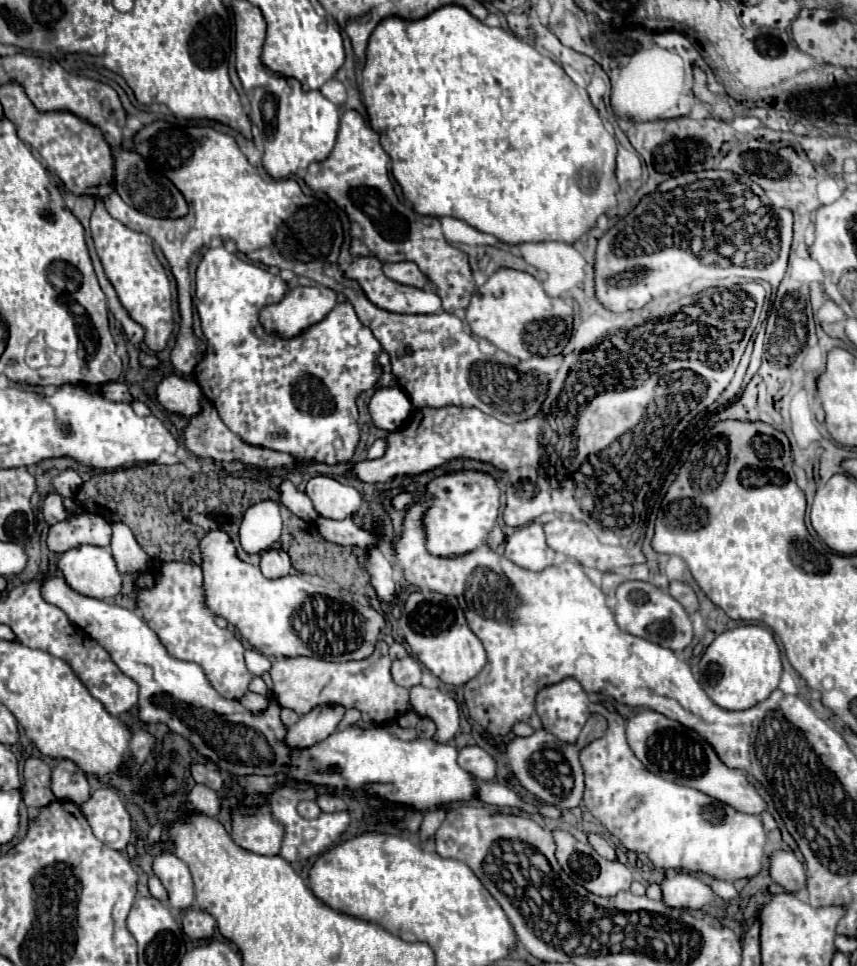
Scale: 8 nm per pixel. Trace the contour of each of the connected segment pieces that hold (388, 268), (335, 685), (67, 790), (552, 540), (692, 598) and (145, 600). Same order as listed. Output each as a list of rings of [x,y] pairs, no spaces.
[[[413,261],[383,263],[383,273],[401,285],[409,285],[409,287],[417,287],[417,289],[427,289],[431,285],[429,277],[425,273],[421,273]]]
[[[379,641],[375,653],[361,661],[329,663],[313,657],[293,657],[275,661],[271,667],[273,693],[281,707],[293,709],[299,715],[309,713],[321,703],[343,705],[347,709],[355,707],[361,711],[363,721],[371,725],[385,725],[387,721],[409,711],[409,691],[395,685],[391,673],[391,657],[385,641]]]
[[[59,761],[51,775],[51,791],[57,799],[67,799],[77,805],[89,799],[87,775],[71,761]]]
[[[555,519],[551,523],[545,525],[545,533],[547,533],[547,545],[557,551],[567,555],[569,559],[579,561],[585,567],[593,567],[593,569],[601,569],[601,571],[613,571],[625,565],[635,565],[635,563],[643,563],[645,555],[641,553],[641,545],[633,545],[633,547],[611,547],[611,545],[601,545],[597,541],[597,537],[591,535],[591,529],[587,525],[583,525],[581,521],[563,521],[563,519]]]
[[[671,581],[671,583],[669,583],[669,595],[675,597],[675,599],[687,609],[687,613],[695,613],[695,611],[699,611],[697,595],[695,595],[695,591],[693,591],[687,583]]]
[[[163,563],[161,577],[151,589],[143,589],[137,595],[139,611],[149,627],[159,635],[161,643],[167,645],[167,651],[183,661],[195,661],[205,669],[211,685],[225,699],[239,699],[251,681],[251,673],[245,667],[243,645],[229,631],[217,627],[211,611],[203,603],[203,575],[199,565],[191,563]]]

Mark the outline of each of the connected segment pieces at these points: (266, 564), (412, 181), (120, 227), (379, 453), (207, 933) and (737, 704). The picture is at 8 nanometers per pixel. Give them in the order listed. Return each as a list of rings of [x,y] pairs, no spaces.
[[[269,549],[261,553],[261,571],[267,579],[279,579],[289,575],[291,561],[283,549]]]
[[[445,5],[419,21],[403,21],[389,17],[377,25],[369,37],[367,61],[361,73],[361,97],[367,107],[371,127],[381,135],[381,145],[391,157],[391,173],[403,187],[405,197],[413,203],[413,209],[421,215],[431,217],[455,217],[467,225],[495,235],[503,243],[541,243],[541,241],[563,241],[575,243],[583,233],[595,227],[599,215],[617,205],[615,197],[615,137],[605,129],[597,109],[591,105],[589,95],[583,87],[575,85],[573,79],[547,55],[541,55],[529,43],[517,39],[513,33],[501,27],[487,27],[477,17],[467,13],[459,5]]]
[[[95,201],[95,209],[91,215],[91,235],[97,249],[97,255],[103,263],[107,279],[113,283],[121,305],[126,309],[129,317],[145,329],[145,343],[151,351],[161,351],[173,327],[173,311],[171,311],[171,293],[169,293],[169,279],[165,275],[163,265],[153,253],[153,239],[131,231],[121,221],[113,219],[103,201]]]
[[[375,439],[373,445],[367,449],[367,457],[369,459],[379,459],[379,457],[383,457],[385,449],[387,449],[387,441],[385,439]]]
[[[189,909],[183,915],[183,931],[191,939],[211,939],[215,931],[215,919],[201,909]]]
[[[741,625],[723,631],[705,649],[699,661],[699,683],[705,693],[723,709],[741,711],[767,699],[781,679],[781,653],[773,633],[761,625]]]

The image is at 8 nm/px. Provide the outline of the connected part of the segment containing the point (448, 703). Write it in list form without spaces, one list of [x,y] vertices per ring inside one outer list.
[[[417,685],[411,689],[411,713],[431,719],[439,729],[455,729],[459,725],[459,707],[455,699],[439,689]]]

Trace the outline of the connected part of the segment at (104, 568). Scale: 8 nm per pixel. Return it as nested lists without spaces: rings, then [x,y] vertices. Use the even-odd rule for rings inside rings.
[[[81,545],[81,547],[69,549],[69,551],[61,553],[61,557],[57,561],[57,569],[63,573],[67,585],[81,595],[95,597],[95,599],[111,599],[121,591],[121,573],[115,567],[109,547]]]

